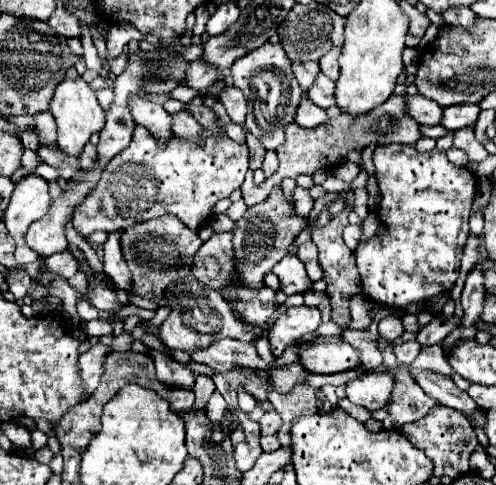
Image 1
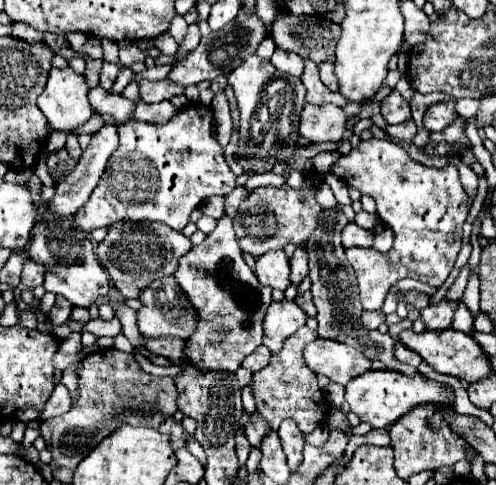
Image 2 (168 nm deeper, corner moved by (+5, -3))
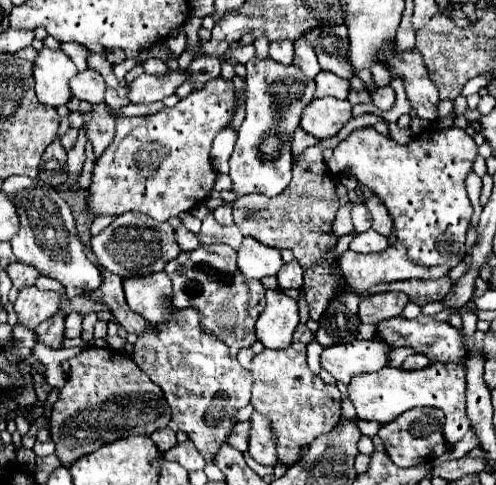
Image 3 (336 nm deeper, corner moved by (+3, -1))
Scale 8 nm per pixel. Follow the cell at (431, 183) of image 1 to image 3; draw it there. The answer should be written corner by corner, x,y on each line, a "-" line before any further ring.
458,127
443,131
424,130
420,134
408,144
401,145
389,136
379,134
375,128
359,128
333,150
333,156
327,162
333,176
343,174
345,168
355,174
361,186
367,186
381,198
381,202
389,210
389,216
393,218
395,242
387,250
371,254
347,250
339,258
339,266
345,274
347,284
357,292
367,292
377,284
401,282
411,278
441,278
447,276
449,270
465,258
465,232
473,216
473,206
465,192
465,178
471,172
473,160
477,156
477,144
464,129

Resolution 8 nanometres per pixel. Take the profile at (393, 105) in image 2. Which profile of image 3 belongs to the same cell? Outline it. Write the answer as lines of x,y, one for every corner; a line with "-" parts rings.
383,86
383,88
377,88
373,94
373,104
379,108
379,110
391,110
393,104
395,104
395,92
391,86

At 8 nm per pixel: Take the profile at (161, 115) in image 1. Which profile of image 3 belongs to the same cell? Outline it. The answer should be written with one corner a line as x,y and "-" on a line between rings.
95,70
79,72
71,80
71,90
73,90
75,98
85,100
89,104
105,102
105,82
103,82
103,76

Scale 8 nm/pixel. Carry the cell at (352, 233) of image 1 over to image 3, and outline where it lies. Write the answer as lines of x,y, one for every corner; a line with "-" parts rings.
367,230
367,232
361,232
361,234
357,234
355,238
353,238
353,242
349,244
349,248
351,250
355,250
355,252
381,252
381,250
385,250
389,246
389,242
387,242
387,238
385,236
381,236
379,232
375,232
375,230

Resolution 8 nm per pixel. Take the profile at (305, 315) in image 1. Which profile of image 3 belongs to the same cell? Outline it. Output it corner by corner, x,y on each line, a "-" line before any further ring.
267,290
267,306
261,312
255,328
257,340
265,348
281,350
293,340
293,330
299,324
297,302
283,292

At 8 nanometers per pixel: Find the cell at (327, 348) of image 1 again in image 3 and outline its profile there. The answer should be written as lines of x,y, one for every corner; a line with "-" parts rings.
355,340
351,344
329,346
321,354
321,368
335,380
349,384
353,376
377,372
387,366
389,346
377,340

